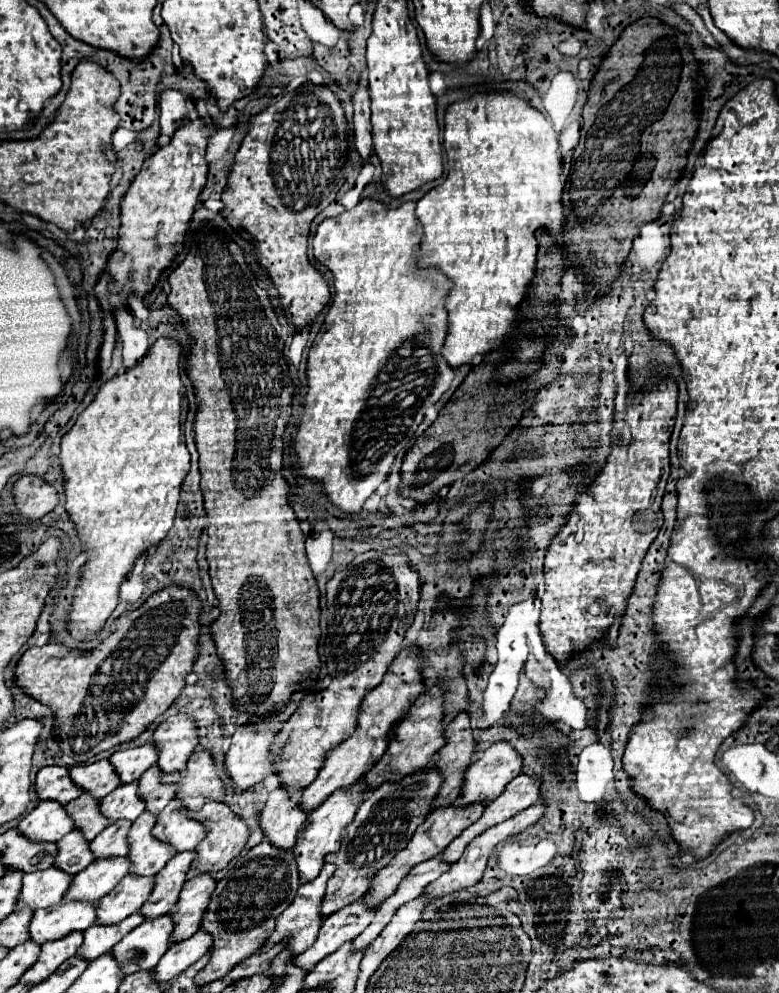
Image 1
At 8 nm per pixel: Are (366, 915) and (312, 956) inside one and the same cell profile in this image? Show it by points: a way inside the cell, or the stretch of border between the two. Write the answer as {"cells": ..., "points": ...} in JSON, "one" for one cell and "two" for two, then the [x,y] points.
{"cells":"one","points":[[358,928],[316,955]]}

